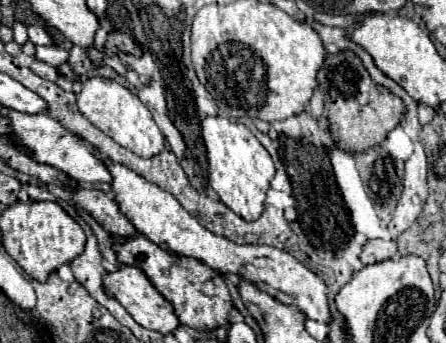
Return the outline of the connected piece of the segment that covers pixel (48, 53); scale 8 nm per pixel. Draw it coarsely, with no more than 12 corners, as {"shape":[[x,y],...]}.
{"shape":[[39,46],[35,58],[59,68],[69,52],[59,46]]}

